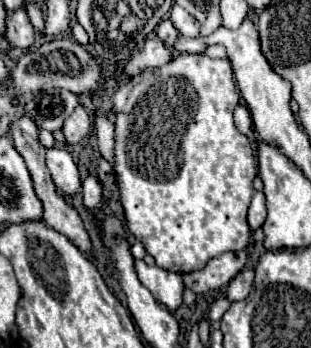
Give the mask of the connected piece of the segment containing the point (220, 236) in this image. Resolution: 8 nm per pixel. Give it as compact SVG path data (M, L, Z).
M180 54L166 66L160 66L158 70L146 70L146 74L140 74L138 78L130 78L124 82L116 94L114 94L114 172L116 172L116 182L120 190L120 202L124 206L124 216L126 216L126 226L134 234L136 240L140 240L146 248L146 252L156 260L156 264L164 270L176 272L176 274L188 274L202 270L206 262L222 252L228 250L244 250L250 242L250 226L246 220L248 206L254 196L254 186L252 180L256 178L256 160L252 160L254 150L244 134L238 132L232 120L232 112L240 102L240 94L236 92L236 80L232 74L232 66L228 60L212 60L206 54Z

